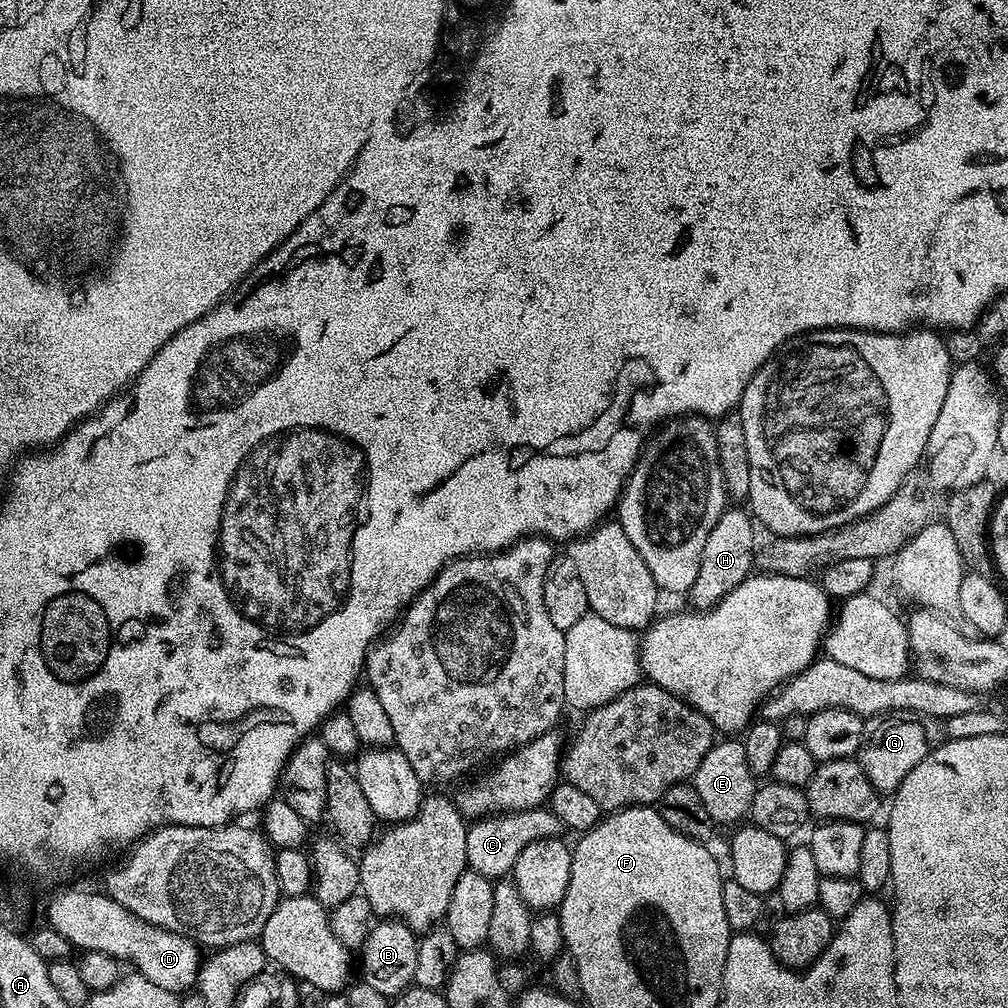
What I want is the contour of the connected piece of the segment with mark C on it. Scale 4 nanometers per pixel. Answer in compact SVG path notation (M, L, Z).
M547 806L482 816L473 819L467 825L467 829L467 867L493 882L507 877L511 873L518 854L522 854L522 850L526 850L526 846L530 846L530 842L545 840L546 838L560 838L566 832L564 823Z

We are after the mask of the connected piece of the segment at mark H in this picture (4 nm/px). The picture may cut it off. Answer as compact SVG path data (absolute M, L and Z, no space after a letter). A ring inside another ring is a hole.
M729 507L714 522L714 530L710 530L710 538L706 538L706 546L702 546L702 562L698 566L698 578L694 578L694 586L690 593L691 607L696 610L708 610L718 603L730 590L739 586L747 576L753 575L753 555L758 548L756 536L752 533L754 520L743 512L743 507Z

